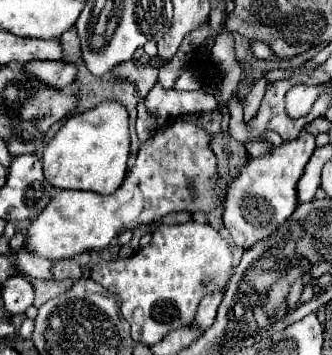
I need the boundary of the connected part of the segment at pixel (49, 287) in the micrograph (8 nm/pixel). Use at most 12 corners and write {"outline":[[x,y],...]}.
{"outline":[[74,279],[34,281],[34,307],[72,287]]}

